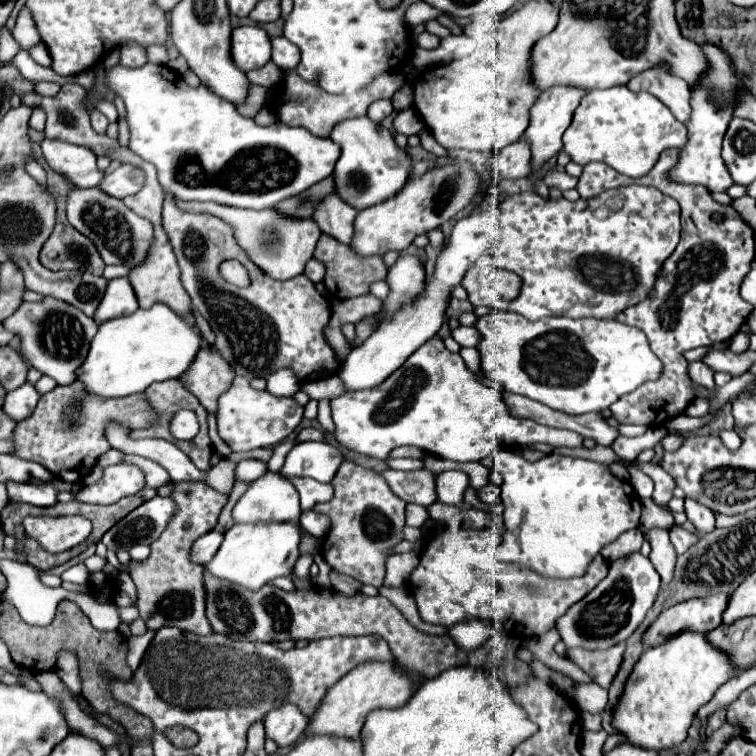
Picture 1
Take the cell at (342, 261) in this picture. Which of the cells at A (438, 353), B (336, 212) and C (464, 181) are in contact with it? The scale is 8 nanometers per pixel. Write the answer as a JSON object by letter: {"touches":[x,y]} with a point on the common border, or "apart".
{"A":"apart","B":{"touches":[339,240]},"C":{"touches":[361,255]}}

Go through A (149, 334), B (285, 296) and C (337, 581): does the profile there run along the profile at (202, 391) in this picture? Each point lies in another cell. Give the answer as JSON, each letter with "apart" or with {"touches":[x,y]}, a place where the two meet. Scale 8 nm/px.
{"A":{"touches":[192,360]},"B":{"touches":[225,359]},"C":"apart"}

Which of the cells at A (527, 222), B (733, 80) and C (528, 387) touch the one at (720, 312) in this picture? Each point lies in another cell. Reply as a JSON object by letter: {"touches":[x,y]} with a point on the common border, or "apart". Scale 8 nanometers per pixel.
{"A":{"touches":[672,250]},"B":{"touches":[683,183]},"C":{"touches":[650,349]}}

